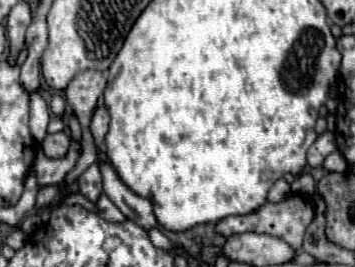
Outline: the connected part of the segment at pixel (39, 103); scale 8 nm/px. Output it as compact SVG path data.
M32 91L30 93L30 131L38 143L46 137L46 127L48 127L48 105L38 91Z

